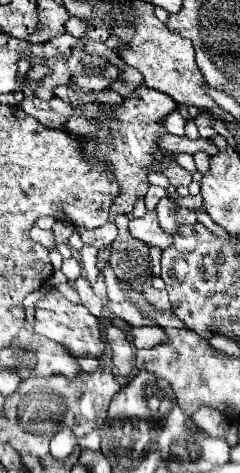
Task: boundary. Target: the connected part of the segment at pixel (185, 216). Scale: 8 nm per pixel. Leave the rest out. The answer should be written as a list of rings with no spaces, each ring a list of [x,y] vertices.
[[[171,198],[159,200],[155,212],[157,212],[157,216],[159,216],[159,224],[161,224],[169,234],[175,234],[177,228],[183,226],[183,224],[195,224],[195,222],[197,222],[195,212],[191,212],[189,208],[183,208],[183,206],[179,206],[179,204],[175,204]]]

